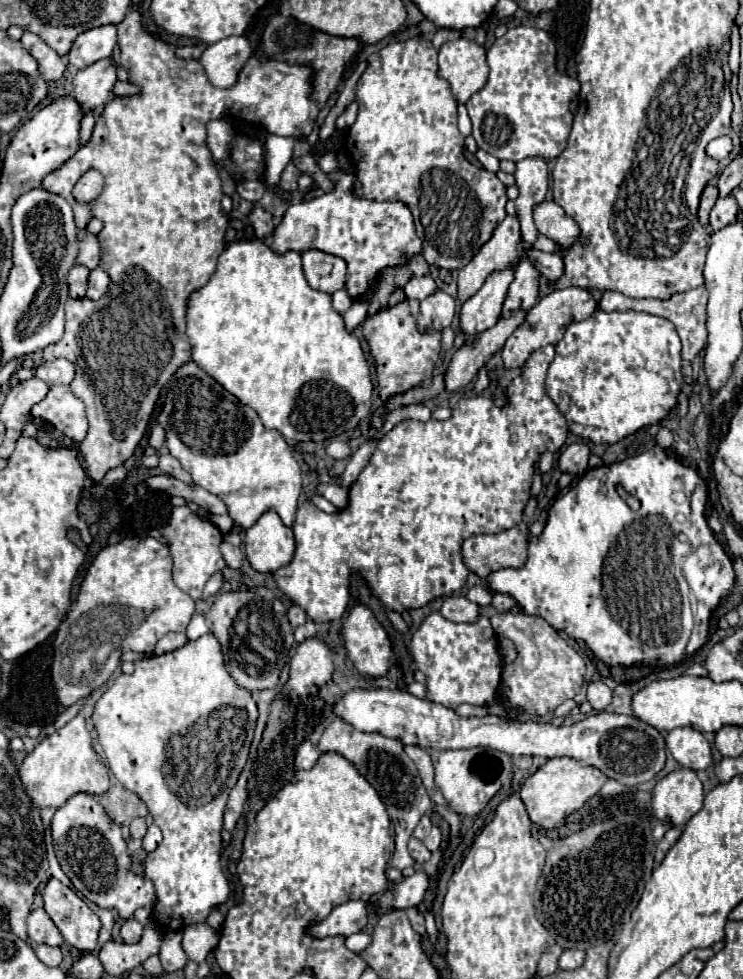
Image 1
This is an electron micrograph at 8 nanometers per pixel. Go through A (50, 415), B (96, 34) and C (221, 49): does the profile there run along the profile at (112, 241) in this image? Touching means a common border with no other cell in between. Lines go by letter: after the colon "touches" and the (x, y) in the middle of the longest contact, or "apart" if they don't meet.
A: touches (84, 412)
B: touches (117, 36)
C: touches (219, 87)

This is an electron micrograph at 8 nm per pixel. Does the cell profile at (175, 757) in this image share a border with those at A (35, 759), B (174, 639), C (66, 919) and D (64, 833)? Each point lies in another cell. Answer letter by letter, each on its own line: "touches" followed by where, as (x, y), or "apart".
A: touches (105, 763)
B: touches (170, 651)
C: apart
D: touches (155, 890)

